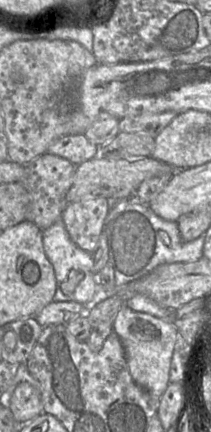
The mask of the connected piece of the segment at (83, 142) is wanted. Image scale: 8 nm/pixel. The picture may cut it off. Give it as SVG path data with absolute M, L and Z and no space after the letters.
M83 134L64 135L52 142L47 153L60 156L79 165L98 155L99 146L92 143Z

